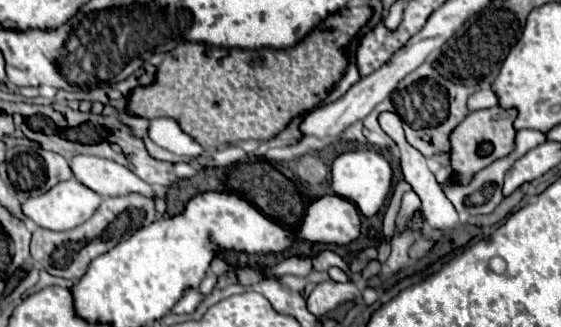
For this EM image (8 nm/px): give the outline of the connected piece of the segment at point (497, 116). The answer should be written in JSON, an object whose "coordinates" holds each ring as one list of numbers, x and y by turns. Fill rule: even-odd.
{"coordinates":[[494,106,494,108,484,108,484,110,476,110,472,114,468,114,464,118,462,124,458,124,458,128,452,132,450,142,452,142,452,170,456,174,456,180,466,184,466,180,470,180,470,176,474,176,478,170,490,166,492,162,496,162,498,158,508,156,514,146,516,146,516,130,514,130,514,120,518,116,516,108,502,108,502,106],[482,142,490,142,494,146,494,150,488,156,480,156,478,154,478,146]]}

